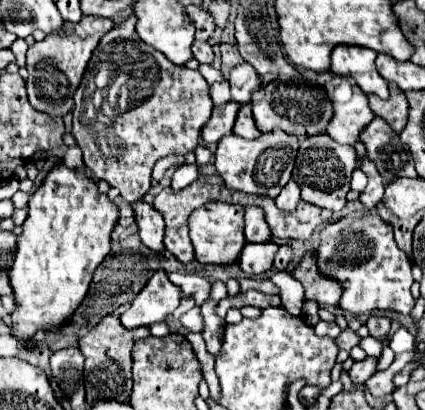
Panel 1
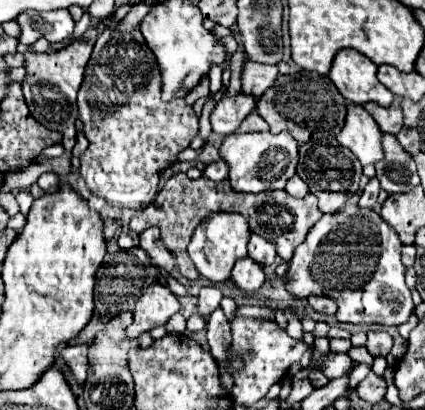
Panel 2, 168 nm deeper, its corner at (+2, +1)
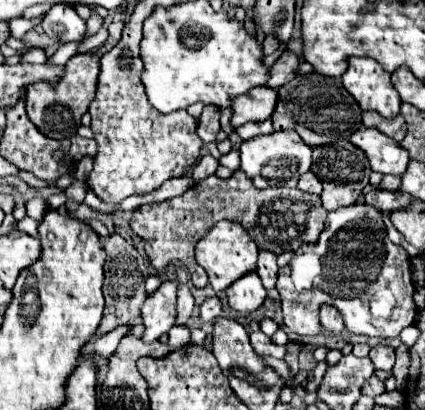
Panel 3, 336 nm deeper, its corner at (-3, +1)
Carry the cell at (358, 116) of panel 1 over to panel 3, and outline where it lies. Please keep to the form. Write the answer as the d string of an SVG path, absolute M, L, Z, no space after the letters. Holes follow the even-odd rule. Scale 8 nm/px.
M361 128L351 136L351 142L361 148L371 164L371 170L381 174L401 176L407 168L409 154L395 140L379 134L375 128Z

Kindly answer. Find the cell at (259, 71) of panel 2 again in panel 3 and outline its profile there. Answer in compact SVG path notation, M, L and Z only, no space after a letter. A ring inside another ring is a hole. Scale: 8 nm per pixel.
M285 50L281 54L281 58L269 68L269 80L267 80L265 86L277 90L279 86L283 86L289 80L293 80L297 76L297 64L299 64L299 58L293 52Z

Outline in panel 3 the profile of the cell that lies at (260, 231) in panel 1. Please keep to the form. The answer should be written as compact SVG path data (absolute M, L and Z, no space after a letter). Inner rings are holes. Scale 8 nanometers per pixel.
M259 250L259 260L257 260L257 274L263 280L265 288L273 288L275 280L277 280L277 262L275 262L275 254L267 252L267 250Z

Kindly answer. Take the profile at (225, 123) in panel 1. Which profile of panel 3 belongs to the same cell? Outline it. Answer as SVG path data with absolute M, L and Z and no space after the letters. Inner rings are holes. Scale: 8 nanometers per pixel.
M259 86L231 100L231 126L243 126L247 122L263 122L271 118L277 102L277 90Z

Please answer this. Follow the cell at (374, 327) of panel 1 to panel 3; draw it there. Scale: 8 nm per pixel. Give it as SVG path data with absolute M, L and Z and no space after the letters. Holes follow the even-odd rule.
M379 344L379 346L373 346L371 348L369 358L375 364L375 368L385 370L385 372L391 372L391 368L395 364L395 350L391 346L381 346Z

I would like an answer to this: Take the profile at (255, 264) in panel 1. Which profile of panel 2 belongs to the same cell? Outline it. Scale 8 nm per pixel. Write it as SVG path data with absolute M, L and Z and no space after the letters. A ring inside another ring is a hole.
M240 258L234 264L232 280L242 292L256 292L264 284L264 270L252 258Z

